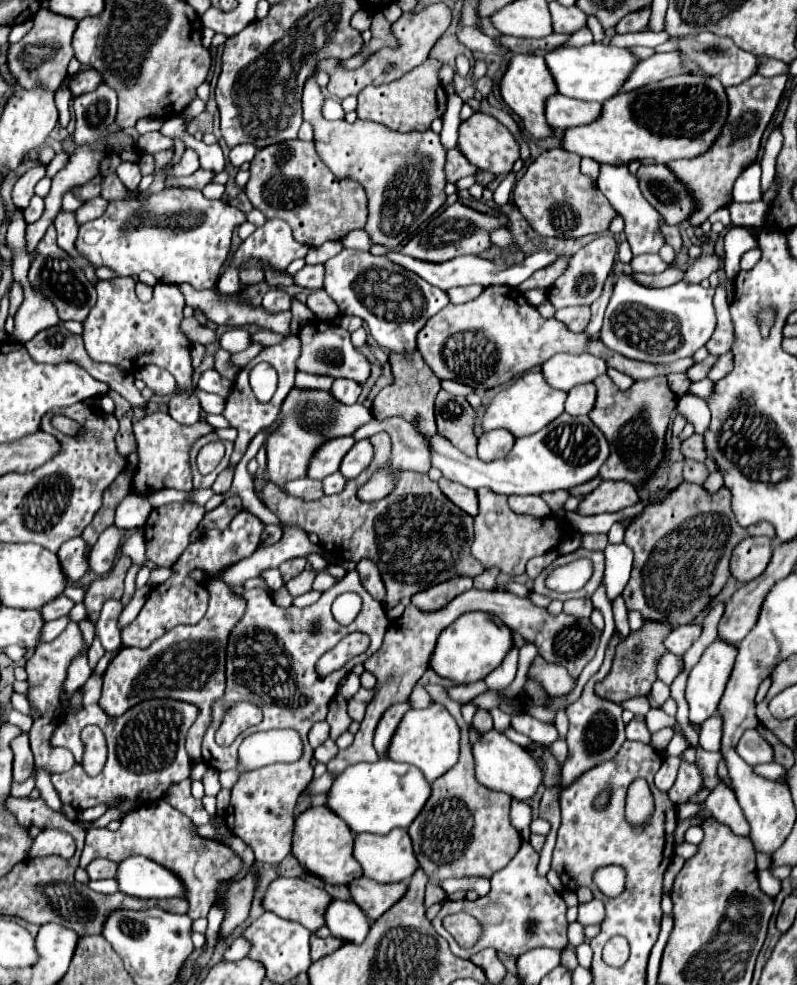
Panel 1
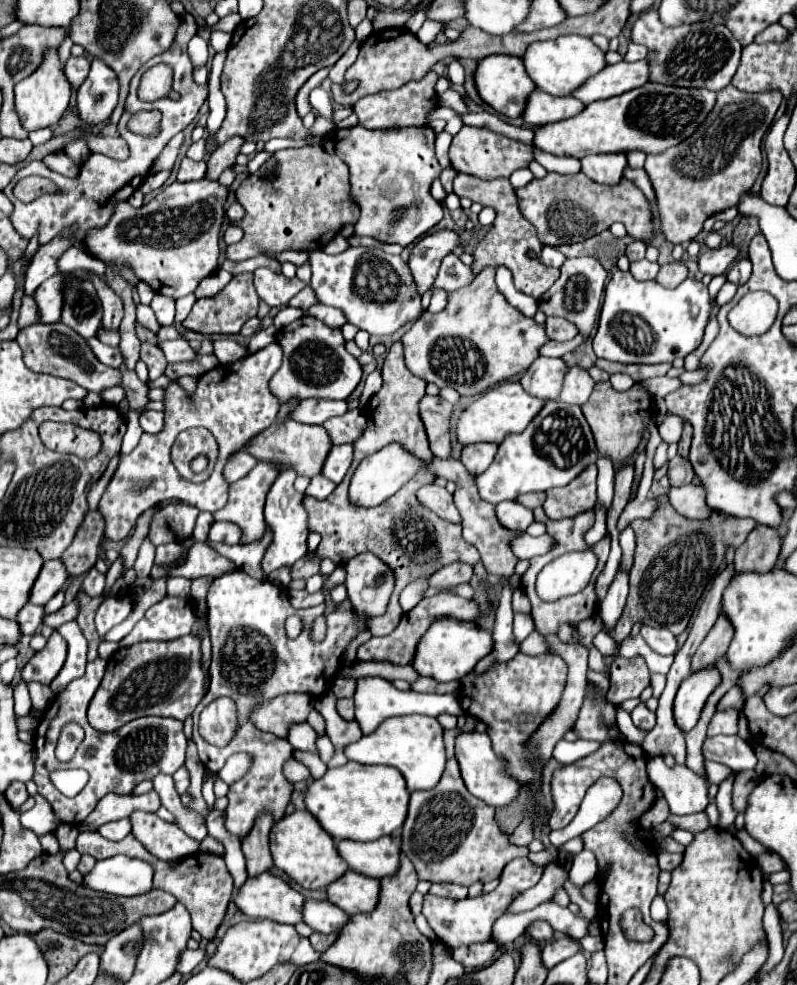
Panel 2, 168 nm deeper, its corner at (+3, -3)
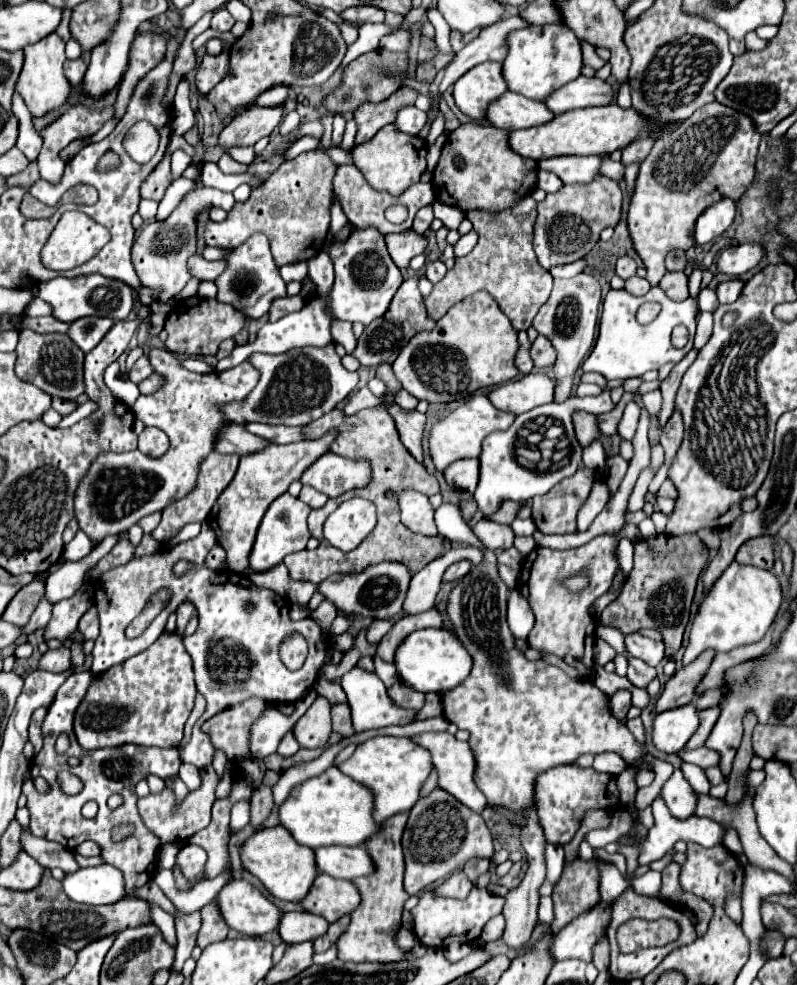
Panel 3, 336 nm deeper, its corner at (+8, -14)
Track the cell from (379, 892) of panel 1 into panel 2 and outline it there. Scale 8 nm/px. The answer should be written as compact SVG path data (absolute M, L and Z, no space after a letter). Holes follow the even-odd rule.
M346 871L326 889L328 901L344 909L348 915L370 913L380 899L380 881L364 877L356 871Z

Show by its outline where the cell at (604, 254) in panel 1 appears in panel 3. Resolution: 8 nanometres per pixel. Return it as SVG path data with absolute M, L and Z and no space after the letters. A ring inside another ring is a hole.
M579 274L569 280L557 278L553 282L553 292L551 292L549 300L541 306L539 314L533 320L533 328L539 334L543 334L545 338L549 338L551 346L557 352L557 360L553 364L553 372L557 378L557 386L555 386L557 402L563 402L569 398L569 394L573 390L573 376L579 370L585 356L591 352L599 304L601 304L601 286L593 276Z

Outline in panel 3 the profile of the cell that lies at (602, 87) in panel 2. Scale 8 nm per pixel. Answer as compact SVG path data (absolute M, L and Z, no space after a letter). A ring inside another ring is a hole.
M579 76L577 80L571 80L557 88L555 92L551 92L551 96L543 100L543 104L547 104L547 108L551 108L553 114L563 114L575 108L605 106L611 102L611 94L613 90L607 82L595 76L593 78Z

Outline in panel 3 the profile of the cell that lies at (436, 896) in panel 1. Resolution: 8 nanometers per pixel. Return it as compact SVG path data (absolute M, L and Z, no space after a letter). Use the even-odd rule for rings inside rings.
M401 926L401 928L397 930L397 934L395 934L395 944L397 944L399 950L407 952L407 950L411 950L411 948L417 944L417 938L415 938L415 934L413 934L411 930L407 930L407 928Z

